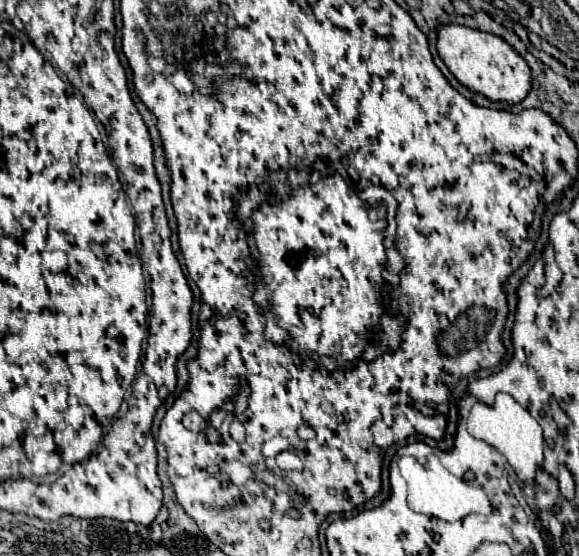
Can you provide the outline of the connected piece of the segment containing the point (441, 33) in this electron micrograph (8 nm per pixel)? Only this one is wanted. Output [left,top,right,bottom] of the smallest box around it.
[437,25,533,105]

